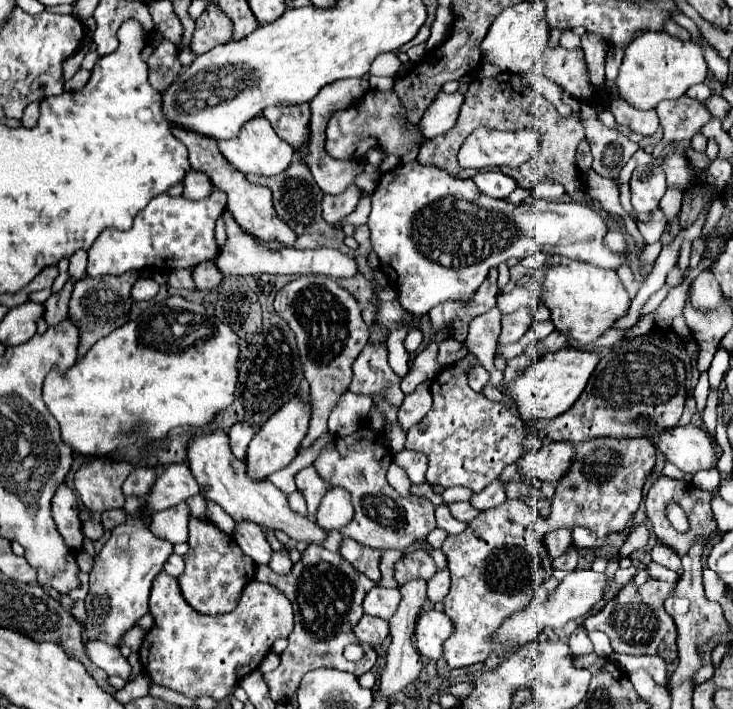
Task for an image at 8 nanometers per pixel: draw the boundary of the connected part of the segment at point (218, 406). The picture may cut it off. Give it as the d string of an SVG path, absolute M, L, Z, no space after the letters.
M170 297L148 307L138 319L128 321L106 339L94 343L94 347L90 347L90 351L66 373L60 373L54 367L44 379L42 399L60 425L62 441L70 445L72 451L84 457L102 457L118 447L132 445L138 439L162 439L182 425L202 427L210 423L218 411L232 403L238 381L238 353L238 335L230 325L208 315L198 303Z

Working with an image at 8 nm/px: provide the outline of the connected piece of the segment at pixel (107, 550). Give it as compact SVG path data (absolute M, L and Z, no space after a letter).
M138 509L128 515L124 523L112 529L110 539L104 543L90 573L90 593L86 597L88 621L84 625L86 639L102 639L110 645L120 645L124 633L148 613L148 595L154 577L162 571L174 545L156 537L150 531L150 517Z

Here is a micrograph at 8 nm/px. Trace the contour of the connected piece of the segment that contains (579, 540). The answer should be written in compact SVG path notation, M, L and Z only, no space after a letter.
M574 527L574 529L572 529L572 537L574 537L574 543L576 543L580 549L594 549L594 547L596 547L596 535L594 535L590 529Z

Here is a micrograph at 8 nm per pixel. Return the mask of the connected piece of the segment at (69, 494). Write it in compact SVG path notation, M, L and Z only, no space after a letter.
M62 483L56 489L56 495L52 497L52 517L66 545L74 551L80 551L84 535L80 529L82 523L78 519L78 501L76 501L74 491L66 483Z

